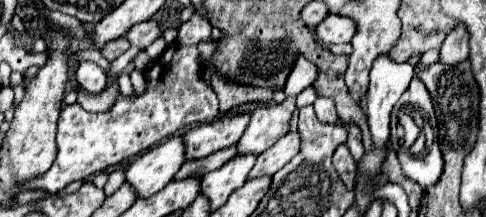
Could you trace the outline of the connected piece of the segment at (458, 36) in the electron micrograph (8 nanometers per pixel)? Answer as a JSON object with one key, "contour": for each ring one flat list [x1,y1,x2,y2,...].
{"contour":[[458,24,442,42,440,62,446,66,460,64,468,58,468,32,462,24]]}

